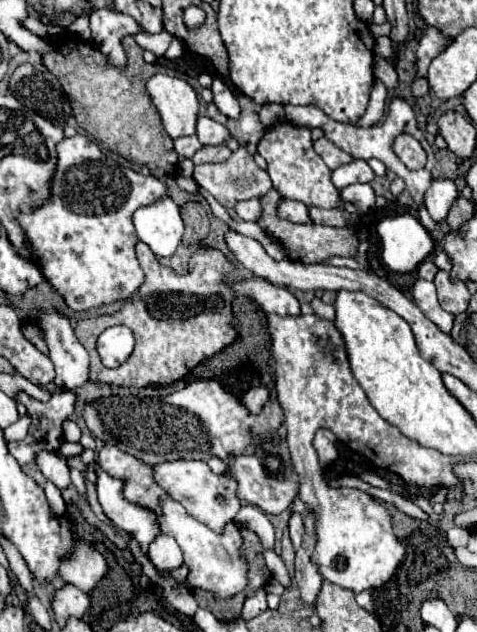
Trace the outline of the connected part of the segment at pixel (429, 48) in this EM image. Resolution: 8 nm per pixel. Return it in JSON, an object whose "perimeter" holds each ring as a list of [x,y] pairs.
{"perimeter":[[[426,27],[424,35],[420,37],[420,45],[418,45],[418,77],[426,77],[428,73],[428,65],[430,61],[440,55],[448,45],[452,43],[452,39],[444,37],[436,27]]]}

